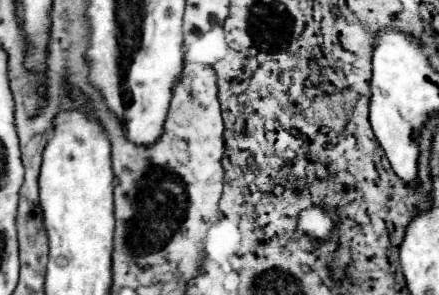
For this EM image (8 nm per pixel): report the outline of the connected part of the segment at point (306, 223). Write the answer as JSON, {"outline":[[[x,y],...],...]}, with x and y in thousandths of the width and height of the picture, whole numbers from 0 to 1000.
{"outline":[[[708,702],[686,715],[677,790],[704,797],[713,810],[745,810],[754,783],[763,776],[763,756],[754,749],[749,722],[736,702]]]}

